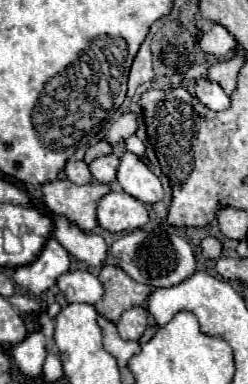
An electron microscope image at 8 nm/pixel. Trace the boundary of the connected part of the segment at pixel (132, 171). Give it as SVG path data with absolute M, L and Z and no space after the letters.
M124 152L118 166L118 182L136 200L144 204L156 204L164 200L164 188L158 176L132 152Z

